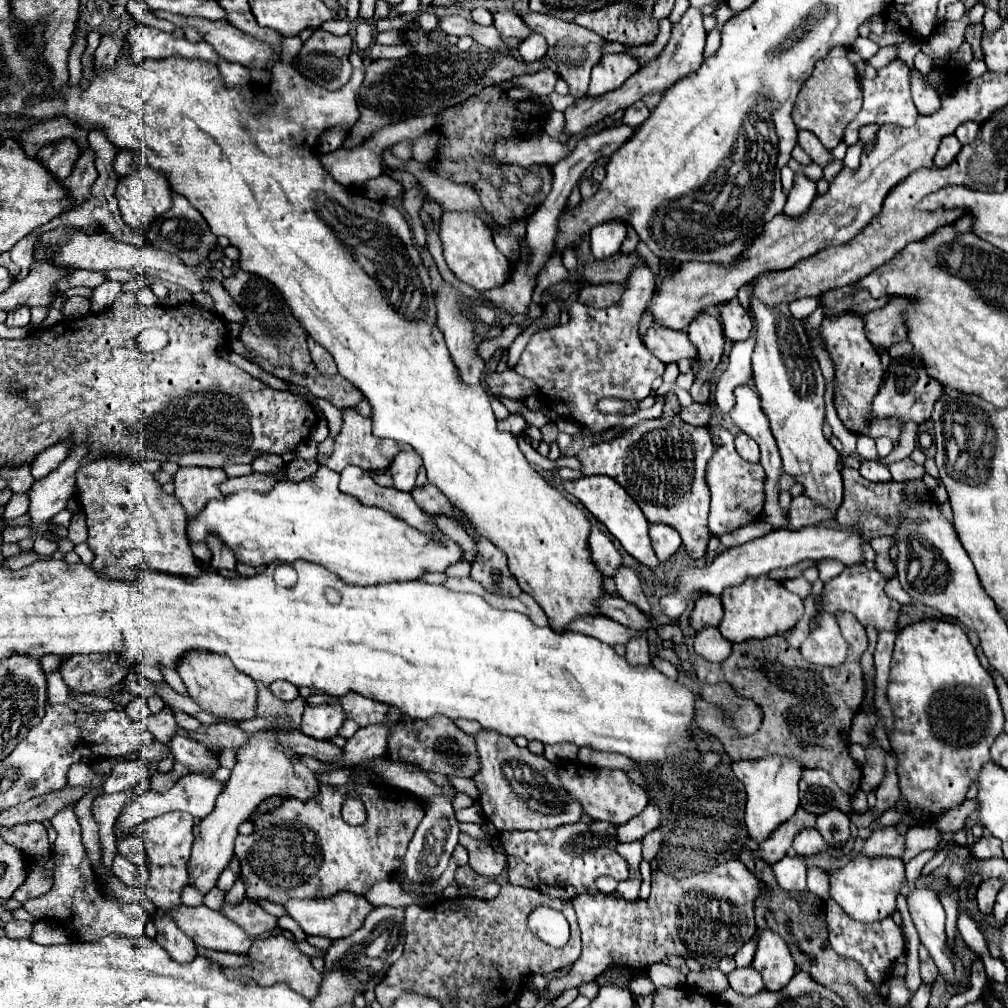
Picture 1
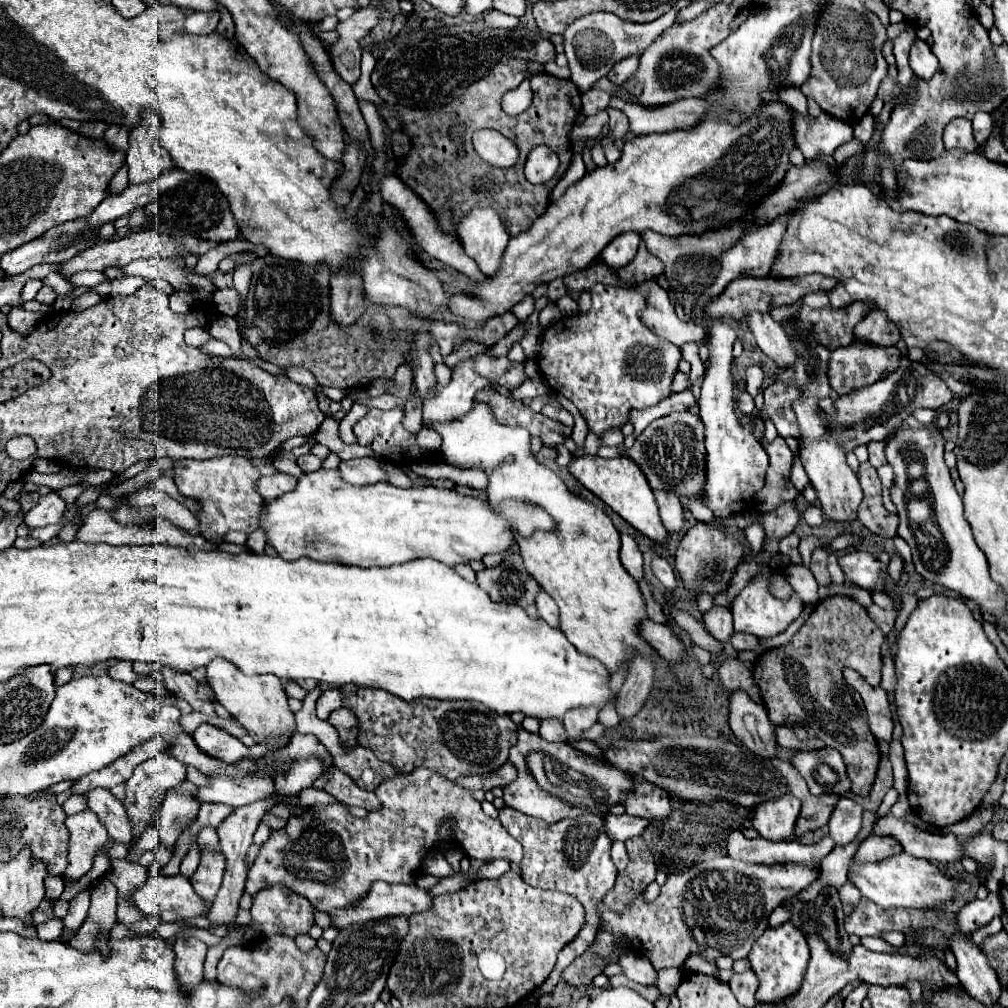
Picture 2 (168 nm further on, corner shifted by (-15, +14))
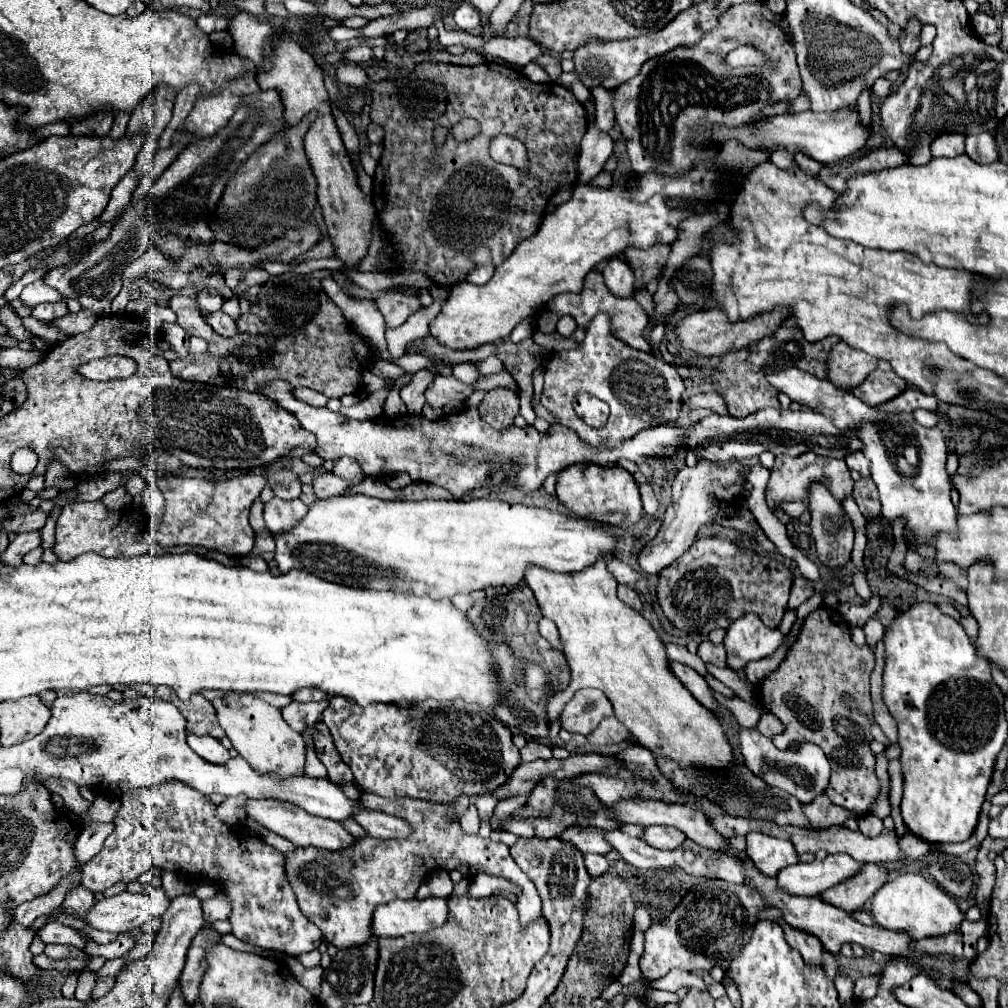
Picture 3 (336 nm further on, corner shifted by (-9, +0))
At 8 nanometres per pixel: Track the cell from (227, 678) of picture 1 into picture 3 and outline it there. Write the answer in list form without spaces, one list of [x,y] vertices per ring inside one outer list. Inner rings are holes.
[[[227,692],[223,698],[213,700],[213,708],[217,712],[217,720],[221,728],[225,730],[227,738],[231,740],[233,748],[239,752],[241,758],[245,758],[257,772],[277,772],[281,776],[295,776],[303,774],[305,764],[305,740],[301,734],[289,728],[285,724],[281,712],[263,702],[255,696],[255,706],[237,706],[241,694]]]

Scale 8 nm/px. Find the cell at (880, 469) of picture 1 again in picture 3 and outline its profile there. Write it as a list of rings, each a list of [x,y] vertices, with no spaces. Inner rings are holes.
[[[853,452],[853,456],[847,456],[845,462],[851,470],[857,470],[863,478],[871,478],[871,470],[869,470],[871,464],[863,452]]]

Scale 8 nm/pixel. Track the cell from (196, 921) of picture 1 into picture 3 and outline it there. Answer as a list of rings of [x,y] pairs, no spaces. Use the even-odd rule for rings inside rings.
[[[149,886],[139,894],[121,892],[119,896],[99,900],[91,908],[87,922],[97,930],[121,934],[131,932],[133,928],[141,928],[153,916],[161,918],[169,906],[171,898],[165,894],[165,890]]]

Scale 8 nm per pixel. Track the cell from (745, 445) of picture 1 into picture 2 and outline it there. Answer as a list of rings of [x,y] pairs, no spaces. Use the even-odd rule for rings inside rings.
[[[777,436],[771,444],[767,444],[765,452],[769,454],[767,482],[763,484],[763,490],[759,490],[755,498],[757,498],[757,510],[771,512],[775,510],[775,506],[795,500],[797,496],[793,482],[789,482],[795,456],[781,436]]]

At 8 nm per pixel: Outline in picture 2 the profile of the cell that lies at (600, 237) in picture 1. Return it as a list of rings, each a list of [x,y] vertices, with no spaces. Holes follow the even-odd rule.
[[[631,232],[631,234],[621,234],[617,236],[603,252],[601,252],[601,258],[615,270],[627,266],[635,254],[637,254],[637,248],[639,248],[639,240],[641,236]]]

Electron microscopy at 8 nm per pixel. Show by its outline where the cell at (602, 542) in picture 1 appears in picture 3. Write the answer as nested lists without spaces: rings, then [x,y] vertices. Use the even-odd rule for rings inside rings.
[[[619,586],[619,588],[617,588],[617,596],[619,596],[623,602],[627,602],[633,610],[641,612],[641,600],[639,600],[639,594],[637,594],[633,588],[629,588],[629,586]]]

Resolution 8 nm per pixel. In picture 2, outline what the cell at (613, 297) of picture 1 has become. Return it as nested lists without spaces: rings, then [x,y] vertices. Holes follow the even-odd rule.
[[[643,242],[639,244],[639,252],[635,256],[635,260],[631,264],[627,264],[621,270],[615,270],[615,274],[621,278],[621,282],[625,286],[633,286],[645,280],[653,280],[663,272],[663,262],[659,262],[659,258],[655,258],[653,254],[649,254],[649,250],[643,246]]]

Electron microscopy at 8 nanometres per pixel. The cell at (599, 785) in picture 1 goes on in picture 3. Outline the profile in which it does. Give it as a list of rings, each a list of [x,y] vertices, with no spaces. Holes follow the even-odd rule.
[[[643,826],[643,834],[639,838],[657,850],[673,850],[685,842],[683,832],[667,826]]]

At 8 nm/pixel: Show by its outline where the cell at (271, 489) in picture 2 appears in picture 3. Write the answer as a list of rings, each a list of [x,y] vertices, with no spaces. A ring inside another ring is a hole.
[[[271,498],[271,502],[265,504],[263,516],[265,516],[265,524],[271,532],[283,532],[285,528],[291,528],[293,524],[297,524],[297,520],[301,520],[301,516],[305,516],[307,506],[295,498],[295,500],[283,500],[283,498]]]

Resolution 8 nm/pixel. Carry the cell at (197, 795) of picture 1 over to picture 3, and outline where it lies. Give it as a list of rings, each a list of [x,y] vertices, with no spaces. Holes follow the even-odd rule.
[[[247,800],[245,802],[245,814],[259,822],[263,828],[287,838],[295,846],[315,846],[315,848],[325,848],[325,850],[341,850],[353,844],[353,836],[345,832],[341,822],[337,820],[327,820],[313,816],[305,812],[303,808],[293,808],[293,804],[277,804],[275,800]]]

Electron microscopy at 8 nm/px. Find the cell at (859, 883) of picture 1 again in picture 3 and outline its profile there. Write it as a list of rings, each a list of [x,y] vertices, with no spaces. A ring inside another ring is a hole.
[[[897,874],[891,882],[885,882],[875,896],[871,898],[871,916],[875,922],[889,930],[905,930],[909,936],[917,936],[917,940],[925,936],[939,936],[947,932],[957,932],[963,920],[961,910],[957,908],[955,900],[947,896],[947,892],[925,880],[921,874]]]

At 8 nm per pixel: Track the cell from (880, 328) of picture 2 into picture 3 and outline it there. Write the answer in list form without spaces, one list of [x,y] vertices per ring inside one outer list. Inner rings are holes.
[[[837,342],[829,354],[829,380],[837,388],[851,388],[861,384],[875,368],[877,358],[863,350],[857,350],[845,342]]]

